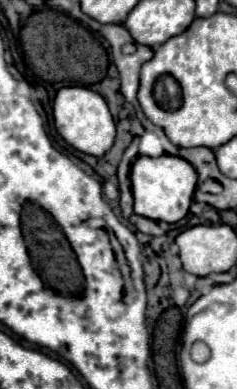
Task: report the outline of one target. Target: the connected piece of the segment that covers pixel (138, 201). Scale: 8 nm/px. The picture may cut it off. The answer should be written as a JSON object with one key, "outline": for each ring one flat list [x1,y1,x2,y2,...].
{"outline":[[139,156,133,166,131,166,131,188,133,188,133,210,139,216,151,218,151,220,161,220,161,222,179,222,187,212,189,204,195,192,197,184,197,172,195,168,177,156]]}

